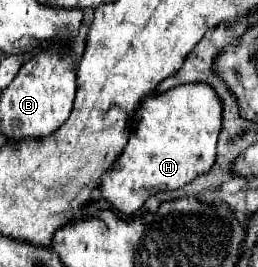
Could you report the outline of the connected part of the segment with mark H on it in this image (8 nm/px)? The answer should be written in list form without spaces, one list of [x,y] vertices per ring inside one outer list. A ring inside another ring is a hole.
[[[193,82],[175,86],[163,94],[145,96],[135,116],[137,126],[133,122],[127,146],[115,168],[101,180],[103,198],[123,214],[137,212],[149,196],[177,190],[213,166],[223,122],[223,102],[209,84]]]

